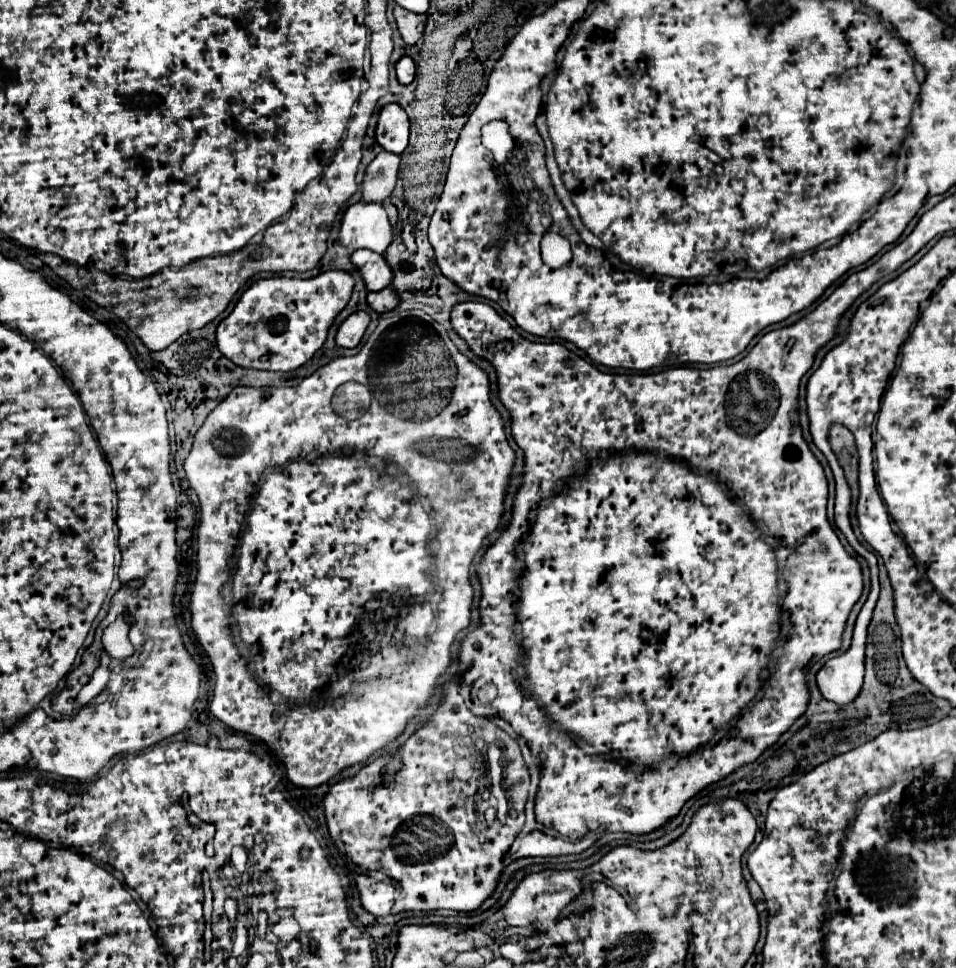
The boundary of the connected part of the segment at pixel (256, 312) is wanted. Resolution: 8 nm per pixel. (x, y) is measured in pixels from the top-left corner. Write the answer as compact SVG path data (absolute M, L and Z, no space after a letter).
M326 271L310 279L258 279L242 293L232 313L220 321L216 345L240 367L294 371L324 345L328 327L346 307L352 287L354 279L344 271Z

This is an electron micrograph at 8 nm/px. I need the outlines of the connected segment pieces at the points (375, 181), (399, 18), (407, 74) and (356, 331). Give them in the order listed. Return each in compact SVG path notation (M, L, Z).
M382 151L374 157L374 161L366 167L364 181L362 181L362 201L384 201L398 177L398 167L400 167L400 155Z
M396 7L396 9L394 9L394 19L396 19L398 31L400 31L404 43L414 45L414 43L422 37L424 27L426 27L426 15L406 13L406 9Z
M404 55L404 57L396 63L396 75L398 75L398 81L400 81L402 85L410 85L410 83L412 83L414 71L416 71L416 65L414 65L414 61L412 61L408 55Z
M356 311L342 321L336 333L336 345L340 347L356 347L362 341L362 335L370 323L370 315L366 311Z

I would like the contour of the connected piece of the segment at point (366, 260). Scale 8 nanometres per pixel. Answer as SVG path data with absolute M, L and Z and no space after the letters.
M358 249L350 255L354 267L358 269L358 273L364 279L364 285L368 291L382 291L384 287L390 285L392 281L392 271L386 265L384 257L368 251L368 249Z

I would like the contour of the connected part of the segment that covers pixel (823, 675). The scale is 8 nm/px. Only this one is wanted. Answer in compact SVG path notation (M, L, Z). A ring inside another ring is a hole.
M872 591L872 595L866 599L862 611L858 613L858 619L856 619L856 625L854 625L854 633L852 633L850 649L844 651L840 657L832 657L830 661L826 661L826 663L822 665L822 669L816 673L816 683L818 683L818 689L820 689L822 697L828 699L828 701L834 701L836 705L846 705L846 703L854 701L854 697L858 697L858 693L860 693L860 689L862 689L862 679L864 679L864 645L866 645L866 627L868 627L870 617L872 617L874 603L876 603L876 593Z

